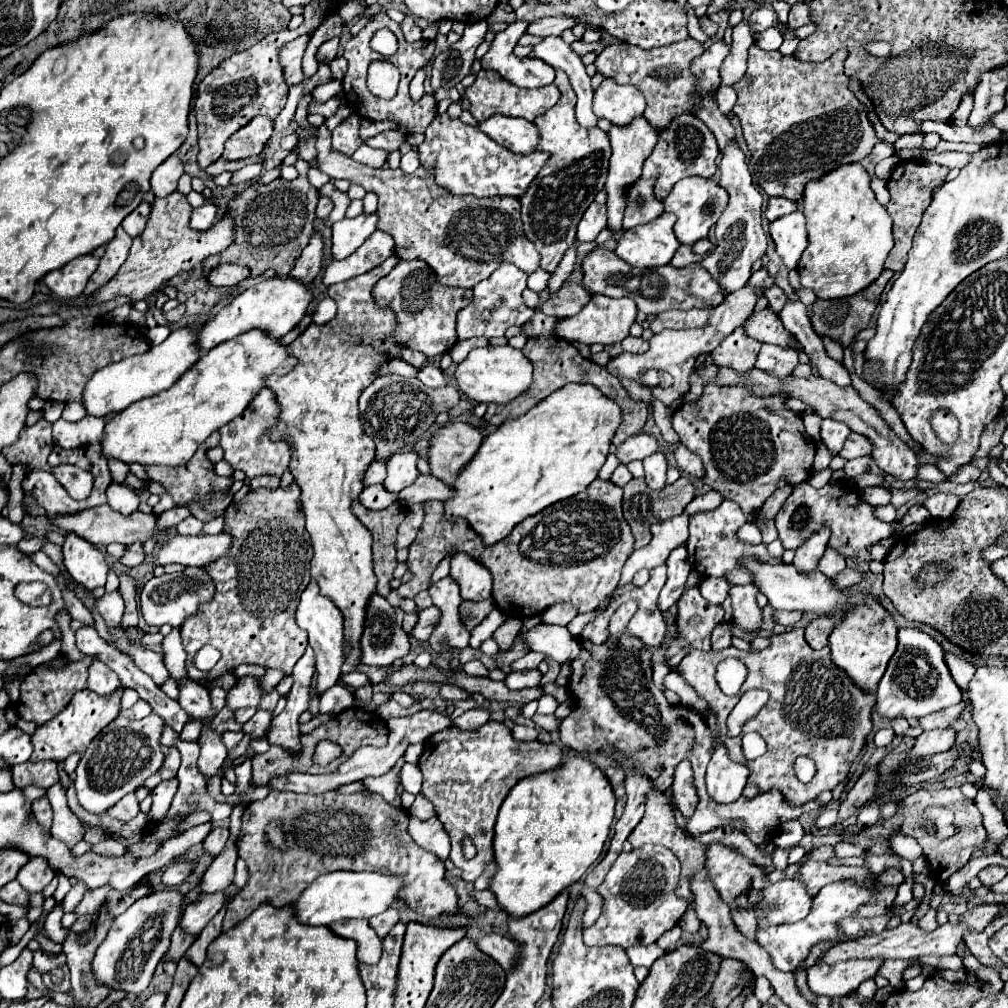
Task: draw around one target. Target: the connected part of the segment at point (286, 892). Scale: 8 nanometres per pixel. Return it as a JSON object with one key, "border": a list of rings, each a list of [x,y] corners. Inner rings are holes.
{"border":[[[272,790],[264,800],[250,802],[244,810],[242,828],[236,842],[240,858],[235,865],[234,884],[242,890],[228,904],[224,930],[230,930],[236,922],[248,918],[262,902],[284,906],[298,900],[298,894],[302,894],[310,882],[334,870],[400,874],[406,880],[400,898],[414,912],[428,920],[434,920],[444,912],[458,912],[456,890],[444,876],[444,862],[410,838],[408,818],[408,810],[394,808],[374,792],[326,792],[316,796]],[[276,820],[282,822],[286,832],[286,850],[274,848],[266,840],[266,826]]]}

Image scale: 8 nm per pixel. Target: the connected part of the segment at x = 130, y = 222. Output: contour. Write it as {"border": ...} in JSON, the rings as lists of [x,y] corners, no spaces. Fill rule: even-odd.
{"border":[[[144,200],[144,202],[134,210],[134,212],[130,212],[130,214],[124,218],[122,228],[126,230],[126,234],[132,236],[132,238],[138,236],[138,234],[144,230],[144,226],[146,226],[148,214],[150,214],[150,202]]]}

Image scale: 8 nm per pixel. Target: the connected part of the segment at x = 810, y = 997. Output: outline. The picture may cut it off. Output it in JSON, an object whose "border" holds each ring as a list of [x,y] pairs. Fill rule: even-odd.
{"border":[[[800,968],[800,970],[796,972],[796,985],[800,994],[804,996],[812,1005],[816,1006],[818,996],[812,993],[808,986],[806,986],[806,974],[804,974],[804,972],[806,972],[804,968]]]}

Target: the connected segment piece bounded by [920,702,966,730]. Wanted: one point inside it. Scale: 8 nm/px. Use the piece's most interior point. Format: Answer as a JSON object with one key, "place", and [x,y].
{"place":[947,717]}

